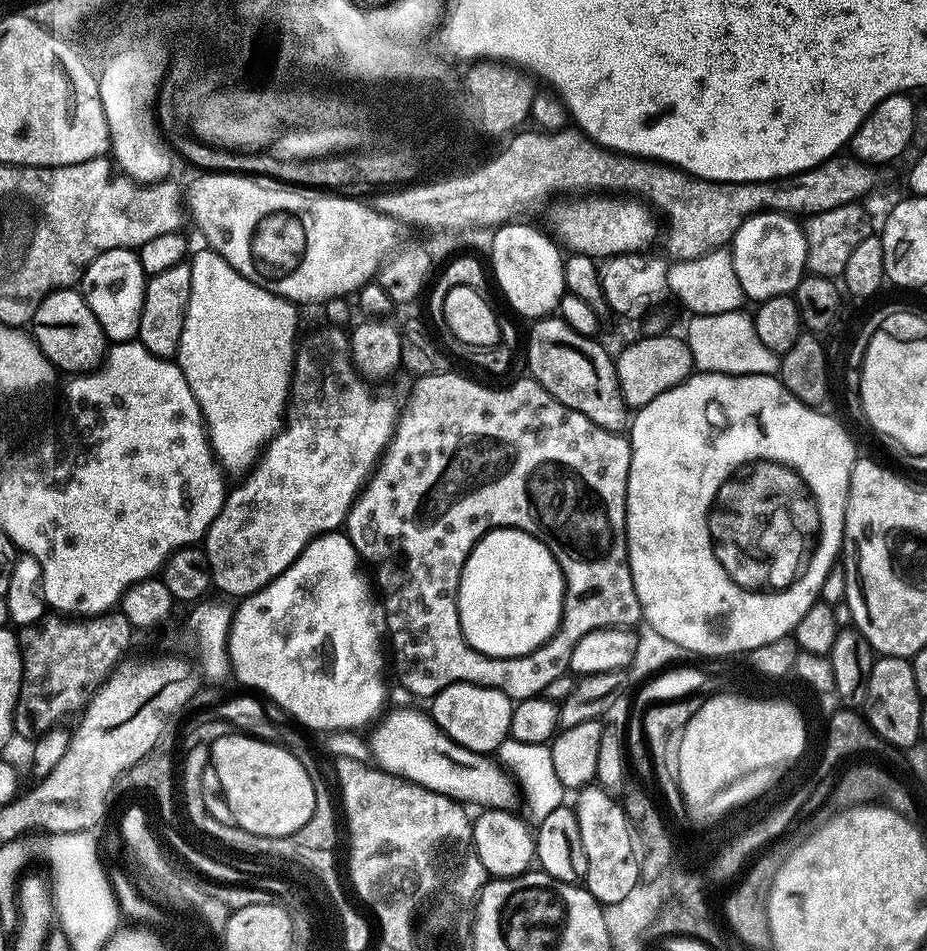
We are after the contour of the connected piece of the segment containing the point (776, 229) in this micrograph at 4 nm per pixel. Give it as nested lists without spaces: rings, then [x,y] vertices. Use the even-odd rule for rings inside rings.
[[[757,211],[745,217],[732,235],[730,251],[734,262],[734,274],[738,274],[738,282],[742,282],[745,297],[752,302],[795,293],[798,282],[806,275],[808,235],[804,233],[804,224],[795,215],[787,212]]]

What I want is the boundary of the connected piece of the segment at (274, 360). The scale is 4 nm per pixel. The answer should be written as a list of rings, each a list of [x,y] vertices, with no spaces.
[[[204,246],[196,257],[191,257],[192,281],[190,282],[190,302],[184,319],[184,329],[180,339],[180,351],[178,363],[194,398],[200,407],[200,413],[204,416],[204,423],[208,430],[209,439],[212,442],[213,451],[216,453],[221,465],[225,469],[241,468],[247,469],[249,464],[257,457],[261,446],[275,433],[282,423],[284,409],[288,403],[288,389],[292,386],[292,362],[298,347],[298,335],[296,336],[296,311],[297,305],[285,296],[277,296],[269,288],[255,279],[242,275],[232,263],[221,256],[219,252]]]

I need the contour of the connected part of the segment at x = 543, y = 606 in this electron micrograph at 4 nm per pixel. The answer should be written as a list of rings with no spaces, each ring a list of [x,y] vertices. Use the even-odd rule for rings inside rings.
[[[510,524],[504,528],[504,532],[496,532],[496,534],[490,534],[486,540],[482,540],[482,544],[474,550],[474,554],[470,556],[466,568],[462,572],[456,572],[456,582],[454,584],[460,584],[458,588],[458,622],[460,622],[460,628],[462,632],[466,634],[466,638],[480,650],[486,652],[486,656],[490,658],[496,658],[498,662],[504,662],[504,660],[526,660],[530,656],[534,656],[536,652],[544,650],[548,644],[552,644],[554,640],[558,640],[558,636],[562,634],[562,628],[564,628],[564,622],[566,622],[566,570],[558,558],[558,554],[554,552],[554,548],[544,542],[538,534],[534,534],[532,530],[524,528],[524,526],[518,526],[518,524]]]

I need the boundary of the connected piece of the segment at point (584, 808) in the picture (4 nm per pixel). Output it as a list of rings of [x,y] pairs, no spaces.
[[[589,786],[579,789],[575,793],[576,804],[574,811],[578,818],[578,830],[582,834],[582,850],[586,850],[586,874],[583,883],[586,885],[588,893],[601,905],[607,906],[616,903],[626,897],[636,884],[641,883],[638,872],[638,865],[634,862],[633,851],[630,850],[629,818],[627,811],[621,805],[616,805],[611,795],[599,786]]]

